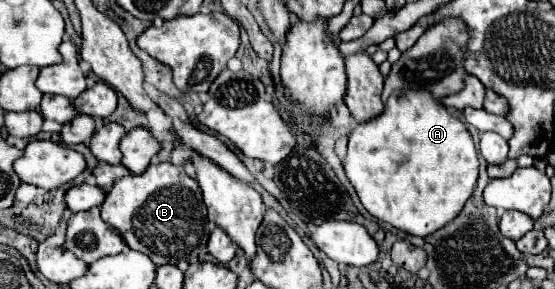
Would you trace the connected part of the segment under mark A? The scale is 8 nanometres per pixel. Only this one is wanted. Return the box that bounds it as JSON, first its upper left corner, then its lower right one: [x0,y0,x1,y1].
[343,92,479,236]

